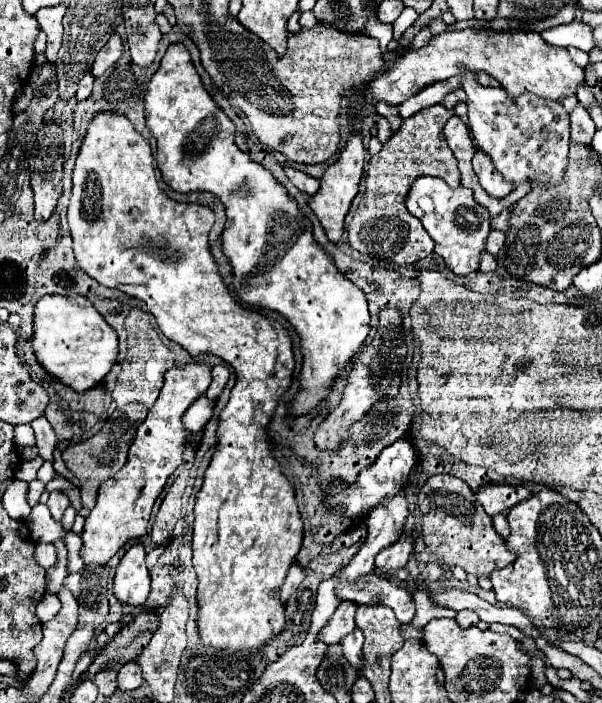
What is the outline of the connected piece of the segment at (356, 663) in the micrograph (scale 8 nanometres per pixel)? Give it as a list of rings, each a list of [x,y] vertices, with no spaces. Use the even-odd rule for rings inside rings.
[[[355,630],[353,634],[347,634],[347,638],[343,638],[343,656],[347,658],[347,662],[357,670],[359,676],[363,676],[363,658],[361,658],[361,648],[363,648],[363,632]]]

